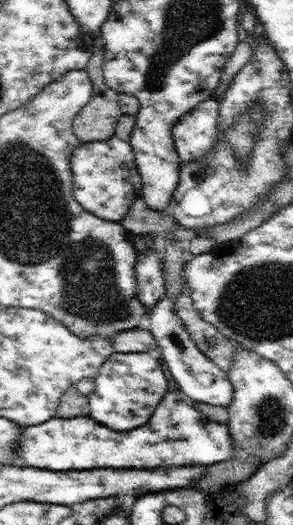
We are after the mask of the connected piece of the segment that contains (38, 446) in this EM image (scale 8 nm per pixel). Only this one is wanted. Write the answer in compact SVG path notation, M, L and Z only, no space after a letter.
M167 392L155 407L151 418L143 426L116 431L87 416L61 418L53 416L38 425L23 426L24 432L17 444L17 460L21 465L36 469L55 471L115 469L115 468L159 468L159 466L212 465L235 457L232 436L227 423L210 421L205 418L189 401L178 397L178 392Z

